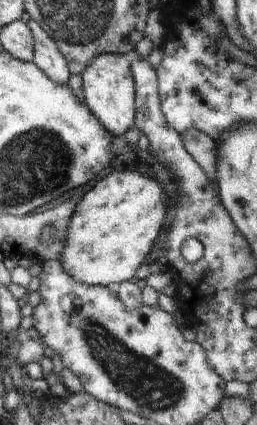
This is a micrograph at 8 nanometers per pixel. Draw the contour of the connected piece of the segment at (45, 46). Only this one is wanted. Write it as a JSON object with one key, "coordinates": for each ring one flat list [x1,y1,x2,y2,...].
{"coordinates":[[30,19,26,24,31,28,33,36,34,64,54,82,62,86,67,85,71,72,55,40,46,34,35,20]]}

